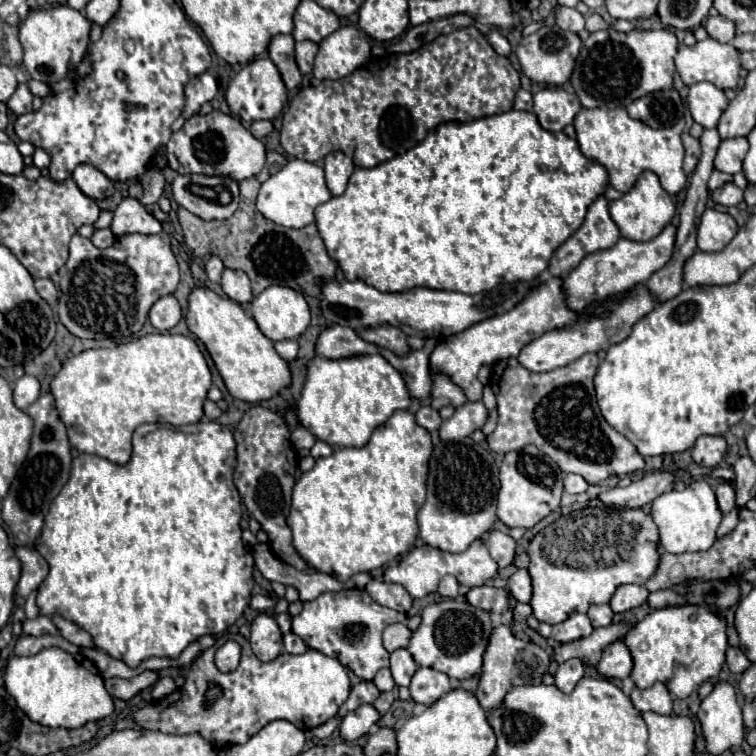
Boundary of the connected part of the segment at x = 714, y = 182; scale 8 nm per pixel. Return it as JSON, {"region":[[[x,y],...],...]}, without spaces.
{"region":[[[713,170],[713,172],[711,172],[711,178],[709,178],[709,190],[715,190],[715,188],[719,188],[721,184],[727,184],[727,182],[733,182],[733,176],[731,176],[731,174]]]}

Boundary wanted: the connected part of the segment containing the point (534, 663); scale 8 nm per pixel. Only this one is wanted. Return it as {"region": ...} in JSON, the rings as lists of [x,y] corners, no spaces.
{"region":[[[503,624],[495,626],[491,630],[489,642],[483,654],[483,670],[479,676],[479,686],[475,690],[475,696],[485,712],[493,710],[501,706],[501,700],[505,698],[509,688],[517,684],[539,684],[547,668],[549,668],[549,654],[543,648],[535,646],[533,642],[519,640],[517,636],[513,636],[509,626],[503,626]]]}

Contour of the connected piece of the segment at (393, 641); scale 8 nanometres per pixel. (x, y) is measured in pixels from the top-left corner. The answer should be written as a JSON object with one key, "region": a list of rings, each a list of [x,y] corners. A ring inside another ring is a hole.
{"region":[[[391,624],[383,632],[383,646],[387,652],[393,652],[397,648],[407,648],[413,632],[405,624]]]}

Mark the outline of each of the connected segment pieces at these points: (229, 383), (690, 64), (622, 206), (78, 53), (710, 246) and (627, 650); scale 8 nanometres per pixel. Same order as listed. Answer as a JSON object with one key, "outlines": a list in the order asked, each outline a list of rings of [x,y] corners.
{"outlines":[[[[195,286],[189,294],[189,308],[185,316],[187,328],[205,344],[209,356],[219,370],[227,392],[233,398],[245,402],[269,400],[281,386],[291,384],[289,364],[275,352],[273,342],[261,334],[255,320],[245,314],[245,310],[229,300],[219,296],[209,288]]],[[[707,38],[695,46],[679,46],[675,66],[687,86],[707,80],[721,90],[737,90],[741,64],[739,52],[731,44]]],[[[645,170],[639,174],[637,182],[633,184],[633,188],[623,194],[619,200],[613,200],[609,204],[609,214],[613,218],[613,222],[619,226],[621,230],[621,236],[625,236],[627,240],[651,240],[653,236],[657,236],[673,218],[675,214],[675,204],[671,200],[671,196],[661,188],[659,184],[659,178]]],[[[55,6],[49,10],[31,10],[19,26],[19,42],[23,46],[23,66],[31,78],[45,84],[63,80],[67,72],[77,68],[89,44],[91,22],[69,6]]],[[[707,208],[701,216],[697,246],[703,252],[721,252],[737,234],[737,222],[731,214]]],[[[681,606],[653,610],[625,634],[625,644],[613,642],[603,650],[597,670],[605,678],[619,680],[631,674],[631,680],[641,690],[655,682],[663,682],[673,696],[687,698],[705,680],[715,678],[721,672],[727,650],[725,630],[725,618],[721,614],[713,614],[709,608]]]]}

